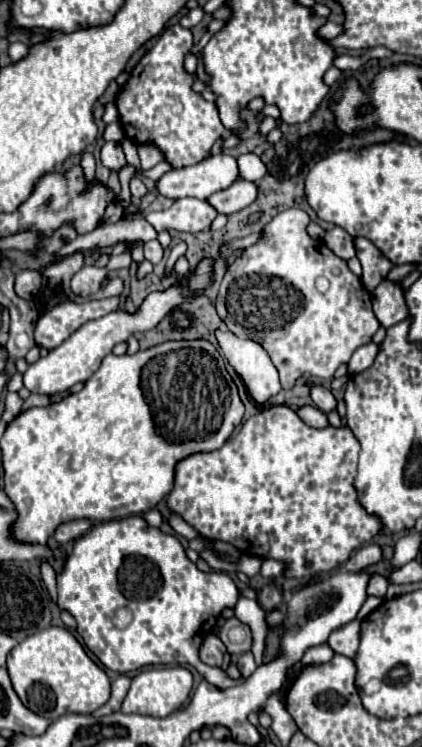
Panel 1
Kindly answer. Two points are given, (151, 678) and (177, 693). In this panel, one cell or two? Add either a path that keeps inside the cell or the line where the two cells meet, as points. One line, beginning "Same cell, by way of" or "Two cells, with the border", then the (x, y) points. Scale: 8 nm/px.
Same cell, by way of (162, 689)

